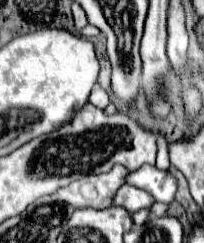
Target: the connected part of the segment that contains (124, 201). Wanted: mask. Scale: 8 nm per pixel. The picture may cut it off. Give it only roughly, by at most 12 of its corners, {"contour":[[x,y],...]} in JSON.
{"contour":[[124,184],[114,204],[132,214],[150,210],[154,198],[146,190]]}

